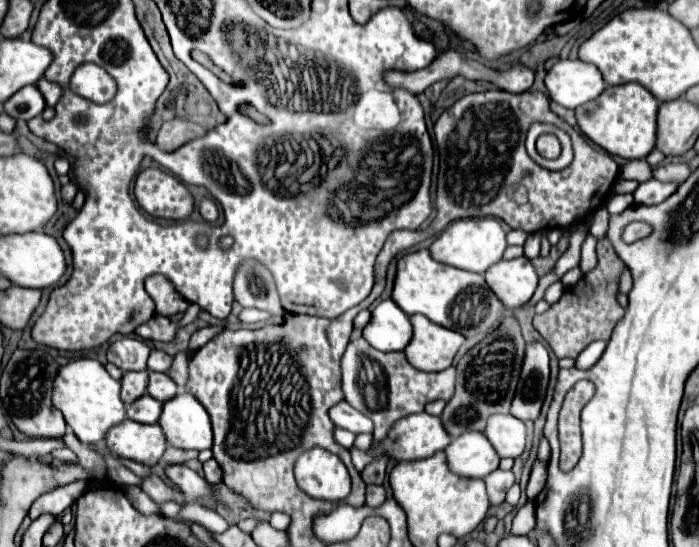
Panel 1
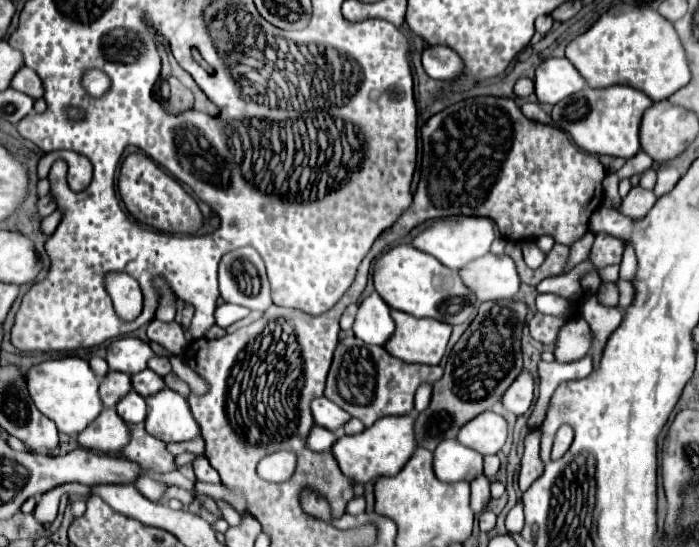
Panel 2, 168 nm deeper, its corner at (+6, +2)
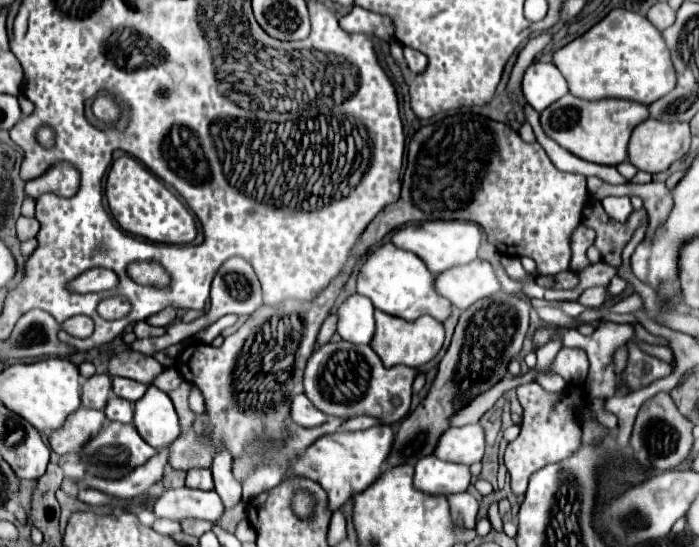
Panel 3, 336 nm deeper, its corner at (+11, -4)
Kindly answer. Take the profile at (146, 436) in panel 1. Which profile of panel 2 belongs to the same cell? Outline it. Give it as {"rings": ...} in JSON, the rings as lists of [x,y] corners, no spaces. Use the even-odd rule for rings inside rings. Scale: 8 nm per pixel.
{"rings":[[[105,408],[81,434],[77,434],[77,442],[87,450],[101,452],[119,452],[125,442],[129,442],[131,428],[119,418],[113,408]]]}

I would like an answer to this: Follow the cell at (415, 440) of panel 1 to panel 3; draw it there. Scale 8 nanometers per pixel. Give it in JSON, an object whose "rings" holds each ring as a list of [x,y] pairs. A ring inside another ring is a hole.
{"rings":[[[372,426],[362,432],[334,432],[318,438],[298,460],[292,464],[292,472],[286,474],[290,476],[306,476],[328,492],[330,508],[336,510],[342,504],[346,504],[354,494],[364,492],[370,484],[374,484],[384,470],[384,464],[388,460],[388,452],[392,452],[392,440],[394,440],[394,430],[392,426]]]}

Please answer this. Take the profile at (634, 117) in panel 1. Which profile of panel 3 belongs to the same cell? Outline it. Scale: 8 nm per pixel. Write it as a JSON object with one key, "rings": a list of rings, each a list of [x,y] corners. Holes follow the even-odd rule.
{"rings":[[[566,94],[540,114],[540,124],[552,140],[556,140],[562,148],[572,152],[574,156],[580,156],[582,160],[588,162],[618,166],[628,158],[628,140],[632,130],[646,118],[648,108],[640,102],[622,98],[602,98],[588,102],[572,94]]]}

